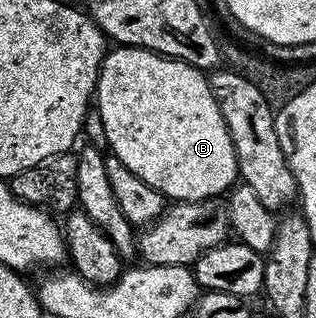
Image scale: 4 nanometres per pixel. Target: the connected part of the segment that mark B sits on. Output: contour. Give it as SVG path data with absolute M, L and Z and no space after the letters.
M131 45L115 47L104 57L103 66L99 68L99 81L95 84L94 100L97 105L99 101L98 124L105 131L110 152L117 159L121 159L121 163L125 163L125 167L129 171L133 171L133 175L137 175L145 183L149 183L149 187L153 187L158 193L163 194L164 198L170 199L172 202L210 201L222 198L236 184L239 177L239 164L237 155L233 151L233 139L229 135L227 124L221 115L221 107L217 107L217 99L213 95L211 82L204 70L194 69L189 63L179 61L176 57L163 57L151 49L135 49Z

